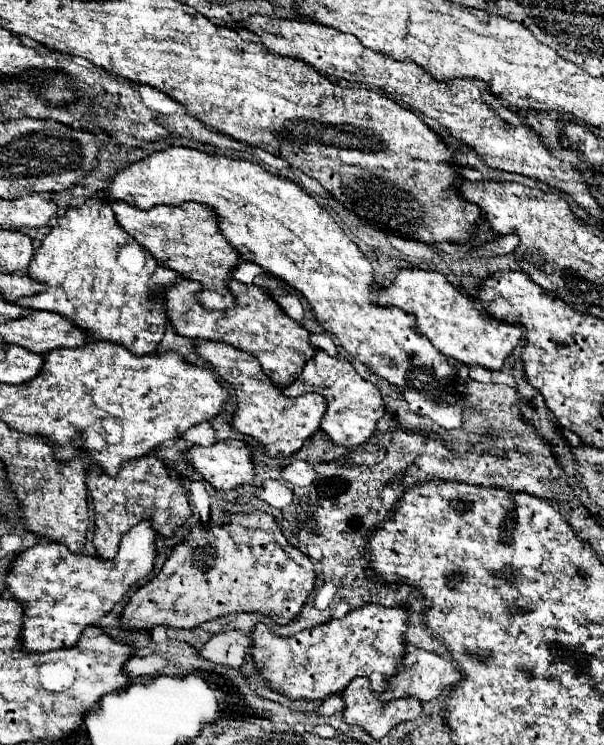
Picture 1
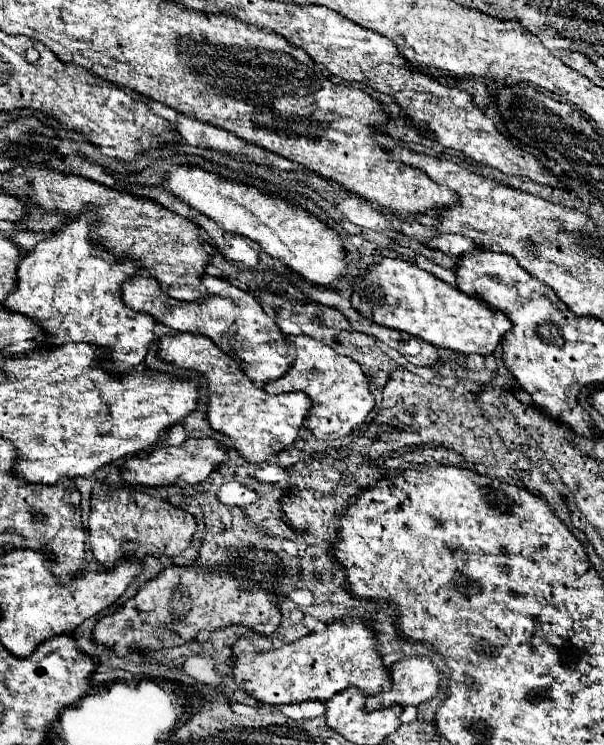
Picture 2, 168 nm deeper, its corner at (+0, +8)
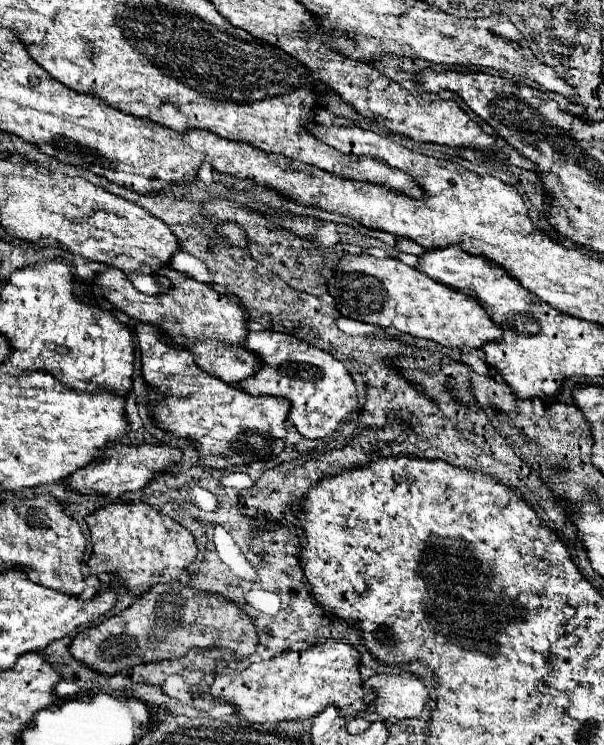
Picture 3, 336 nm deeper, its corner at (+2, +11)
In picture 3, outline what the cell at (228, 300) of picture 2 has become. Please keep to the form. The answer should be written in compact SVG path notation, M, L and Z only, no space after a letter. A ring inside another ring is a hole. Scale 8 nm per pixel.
M107 268L87 284L97 288L101 298L109 302L111 308L125 312L129 318L139 322L157 326L169 346L193 352L195 364L201 370L207 370L211 376L217 376L227 384L237 384L259 370L259 358L241 346L247 336L247 314L239 302L231 300L227 294L219 294L209 284L201 284L175 270L169 272L169 268L161 268L159 274L169 278L173 286L171 292L159 296L145 296L135 292L135 288L127 284L127 276L115 268Z

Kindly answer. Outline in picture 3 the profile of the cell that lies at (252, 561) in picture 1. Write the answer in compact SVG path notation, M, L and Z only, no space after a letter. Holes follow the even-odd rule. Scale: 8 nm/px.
M171 582L151 588L115 618L107 618L99 626L79 632L71 642L71 656L99 674L113 676L133 668L135 656L147 664L183 658L189 650L207 648L227 648L235 654L235 660L253 654L257 648L257 632L251 618L247 618L237 604L217 594L183 588L181 582Z

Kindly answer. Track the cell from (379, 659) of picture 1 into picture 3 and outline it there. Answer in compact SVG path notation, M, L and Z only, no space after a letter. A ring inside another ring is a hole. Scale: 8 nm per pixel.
M327 640L325 644L301 652L283 652L271 660L251 664L243 672L227 670L219 662L209 694L235 706L235 714L253 724L307 720L323 712L327 706L339 708L339 716L349 720L375 700L375 692L363 690L361 682L359 652L345 642Z

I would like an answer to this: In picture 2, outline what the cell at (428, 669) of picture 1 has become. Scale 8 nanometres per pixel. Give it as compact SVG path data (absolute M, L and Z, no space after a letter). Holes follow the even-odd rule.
M403 657L391 667L393 687L389 693L369 695L367 711L391 705L419 705L439 691L441 675L429 657Z

